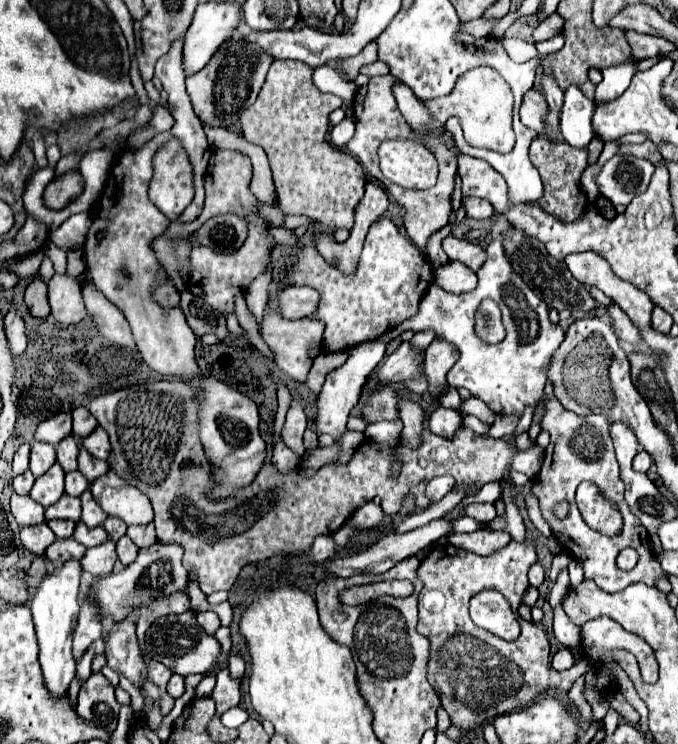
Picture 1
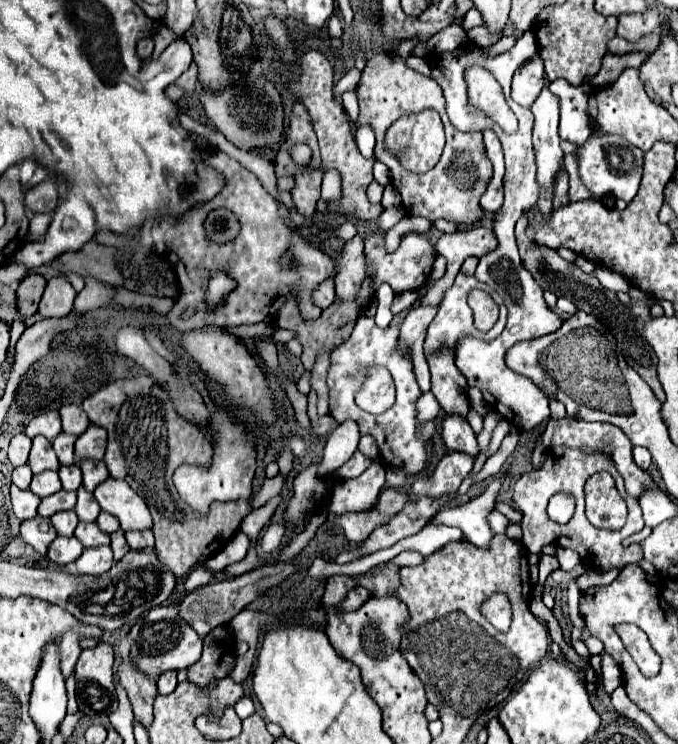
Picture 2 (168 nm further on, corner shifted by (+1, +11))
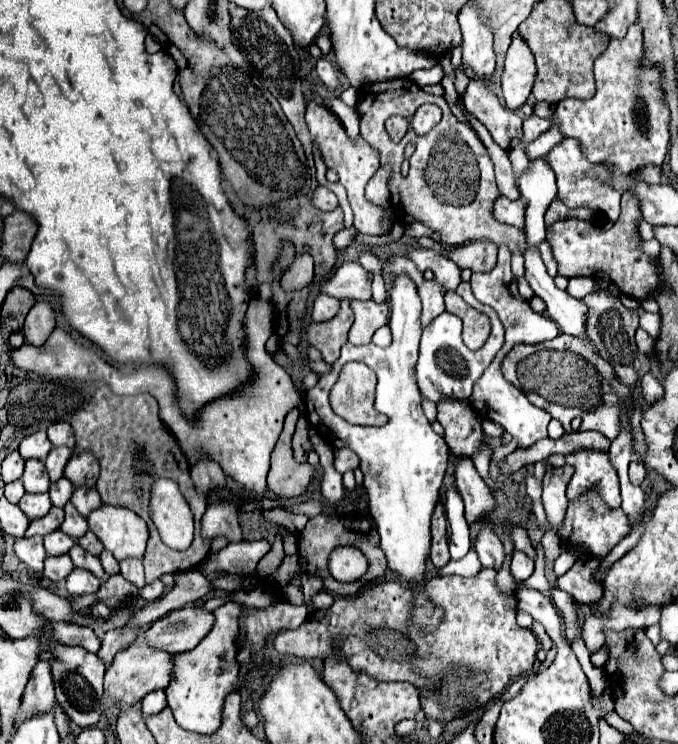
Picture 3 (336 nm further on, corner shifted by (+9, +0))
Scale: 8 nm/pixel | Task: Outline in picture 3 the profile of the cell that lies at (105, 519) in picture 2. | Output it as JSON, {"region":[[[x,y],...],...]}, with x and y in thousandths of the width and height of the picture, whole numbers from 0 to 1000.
{"region":[[[131,712],[125,720],[119,720],[117,726],[114,726],[114,731],[119,734],[119,737],[125,737],[131,745],[137,745],[137,747],[146,747],[149,742],[152,742],[152,731],[143,726],[143,720]]]}

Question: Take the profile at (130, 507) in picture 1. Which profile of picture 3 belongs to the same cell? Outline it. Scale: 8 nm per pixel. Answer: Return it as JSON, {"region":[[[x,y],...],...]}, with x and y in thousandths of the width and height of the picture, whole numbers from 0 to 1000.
{"region":[[[149,680],[128,696],[131,712],[152,728],[176,755],[187,750],[211,750],[217,728],[217,704],[190,683]]]}

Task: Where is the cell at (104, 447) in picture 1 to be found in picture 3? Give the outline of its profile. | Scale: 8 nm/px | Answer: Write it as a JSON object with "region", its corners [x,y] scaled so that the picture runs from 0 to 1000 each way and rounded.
{"region":[[[122,608],[119,613],[105,613],[105,618],[96,626],[96,642],[105,645],[105,651],[137,656],[146,640],[146,621],[134,608]]]}

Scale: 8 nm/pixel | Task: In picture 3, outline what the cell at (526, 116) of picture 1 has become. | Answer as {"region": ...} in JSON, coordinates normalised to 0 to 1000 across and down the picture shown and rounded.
{"region":[[[760,43],[757,56],[745,73],[745,91],[739,102],[739,118],[748,137],[748,145],[763,148],[774,140],[774,134],[783,126],[783,116],[789,108],[789,81],[768,51],[765,43]]]}

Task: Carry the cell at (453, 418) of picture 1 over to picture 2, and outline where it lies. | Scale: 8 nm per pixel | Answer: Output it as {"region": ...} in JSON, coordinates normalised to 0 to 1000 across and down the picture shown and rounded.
{"region":[[[656,555],[650,563],[650,587],[656,598],[668,606],[683,606],[692,612],[704,609],[704,590],[686,560],[674,555]]]}

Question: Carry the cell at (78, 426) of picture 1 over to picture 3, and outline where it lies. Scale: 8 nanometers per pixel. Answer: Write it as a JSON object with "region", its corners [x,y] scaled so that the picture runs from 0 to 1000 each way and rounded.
{"region":[[[99,567],[75,570],[69,583],[72,583],[72,591],[75,591],[78,599],[102,599],[102,602],[108,602],[108,597],[111,597],[108,578],[105,578],[105,573]]]}

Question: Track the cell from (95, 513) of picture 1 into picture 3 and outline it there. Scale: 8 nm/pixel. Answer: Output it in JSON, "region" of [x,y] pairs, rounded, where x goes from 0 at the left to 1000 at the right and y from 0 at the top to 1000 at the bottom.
{"region":[[[102,675],[96,683],[96,699],[93,699],[93,704],[87,707],[87,712],[90,715],[96,715],[99,720],[105,720],[108,726],[114,726],[114,723],[119,723],[131,710],[128,710],[128,699],[111,685],[111,680]]]}

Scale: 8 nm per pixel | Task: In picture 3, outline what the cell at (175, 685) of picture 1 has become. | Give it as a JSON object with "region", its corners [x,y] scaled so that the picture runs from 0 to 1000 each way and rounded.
{"region":[[[240,927],[223,930],[220,935],[214,935],[214,941],[208,941],[208,957],[211,957],[214,962],[217,962],[217,960],[232,960],[232,957],[237,957],[243,949],[246,949],[246,941],[243,941],[243,930],[240,930]]]}

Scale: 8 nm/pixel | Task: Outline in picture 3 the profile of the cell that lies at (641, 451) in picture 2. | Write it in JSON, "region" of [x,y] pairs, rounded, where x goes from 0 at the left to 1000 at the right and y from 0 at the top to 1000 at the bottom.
{"region":[[[934,618],[934,621],[928,624],[928,642],[931,642],[931,648],[940,651],[940,653],[948,648],[948,642],[951,642],[951,626],[945,626],[942,618]]]}

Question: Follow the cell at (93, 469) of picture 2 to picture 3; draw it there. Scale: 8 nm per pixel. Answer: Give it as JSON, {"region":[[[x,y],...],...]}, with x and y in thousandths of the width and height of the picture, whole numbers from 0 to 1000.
{"region":[[[111,656],[108,667],[105,667],[105,677],[114,683],[114,688],[122,696],[128,696],[131,688],[137,688],[140,683],[149,680],[149,669],[140,656]]]}

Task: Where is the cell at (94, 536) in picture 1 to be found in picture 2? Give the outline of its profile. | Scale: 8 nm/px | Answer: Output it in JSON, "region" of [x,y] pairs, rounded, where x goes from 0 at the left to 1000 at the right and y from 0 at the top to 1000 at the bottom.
{"region":[[[117,703],[114,711],[111,711],[111,722],[125,735],[161,733],[161,719],[158,716],[149,716],[149,711],[143,711],[143,703]]]}

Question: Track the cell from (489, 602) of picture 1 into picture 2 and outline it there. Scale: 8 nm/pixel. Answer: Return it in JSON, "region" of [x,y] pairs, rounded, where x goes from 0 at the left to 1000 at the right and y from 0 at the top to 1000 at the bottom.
{"region":[[[727,797],[727,802],[721,802],[721,808],[709,810],[709,827],[739,851],[751,848],[754,840],[754,810],[745,802],[745,797]]]}

